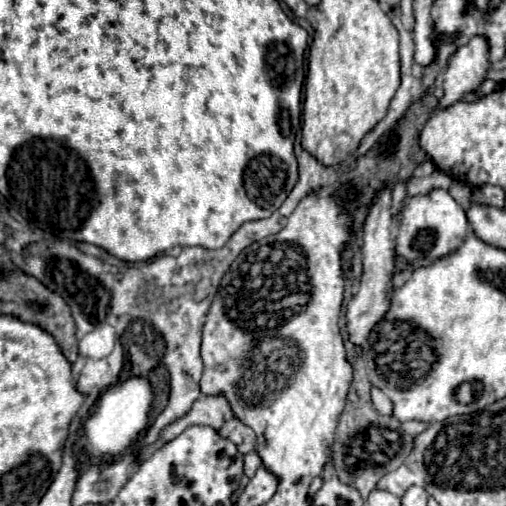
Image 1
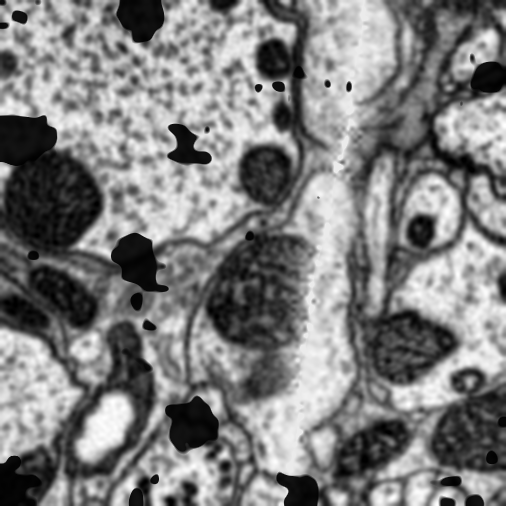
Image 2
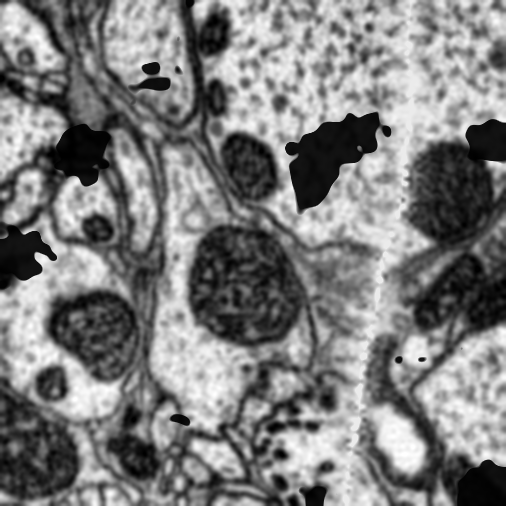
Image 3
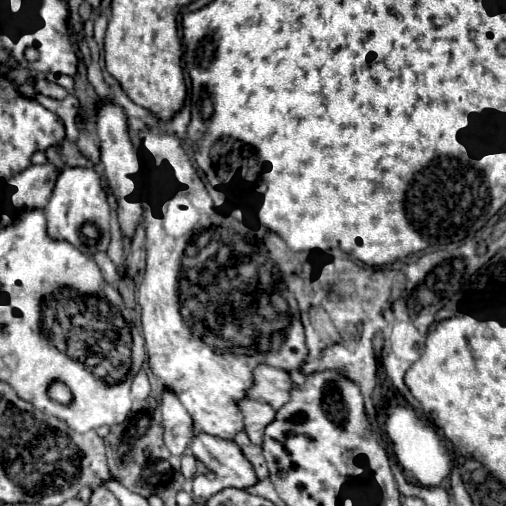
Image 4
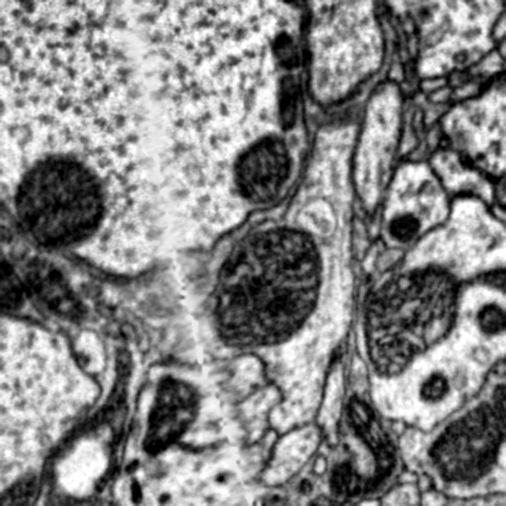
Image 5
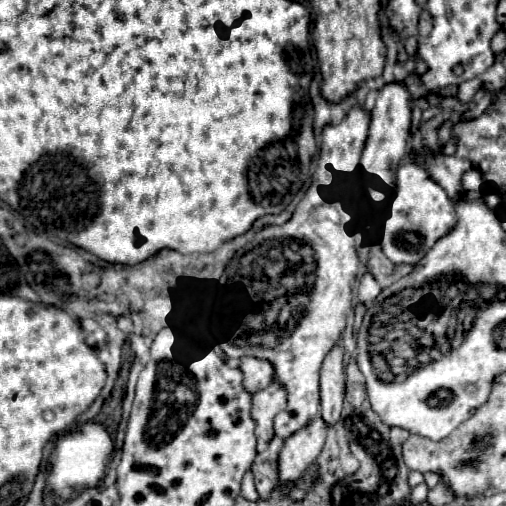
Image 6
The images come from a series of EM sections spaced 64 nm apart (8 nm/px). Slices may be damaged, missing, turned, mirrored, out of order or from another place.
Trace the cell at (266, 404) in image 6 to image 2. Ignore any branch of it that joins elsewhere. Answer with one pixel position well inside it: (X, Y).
(236, 438)

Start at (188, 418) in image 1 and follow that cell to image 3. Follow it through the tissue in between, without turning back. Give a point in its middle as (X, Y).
(283, 386)

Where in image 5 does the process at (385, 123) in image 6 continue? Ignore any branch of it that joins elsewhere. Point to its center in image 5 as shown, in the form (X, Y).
(373, 158)

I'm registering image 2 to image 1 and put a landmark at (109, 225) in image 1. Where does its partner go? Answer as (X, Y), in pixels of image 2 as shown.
(102, 231)

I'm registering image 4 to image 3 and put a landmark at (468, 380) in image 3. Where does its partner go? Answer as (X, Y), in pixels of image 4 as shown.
(458, 371)

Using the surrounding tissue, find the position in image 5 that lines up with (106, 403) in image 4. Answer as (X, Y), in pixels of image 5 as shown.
(395, 395)

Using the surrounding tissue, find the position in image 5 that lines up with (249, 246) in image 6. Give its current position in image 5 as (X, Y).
(248, 243)

